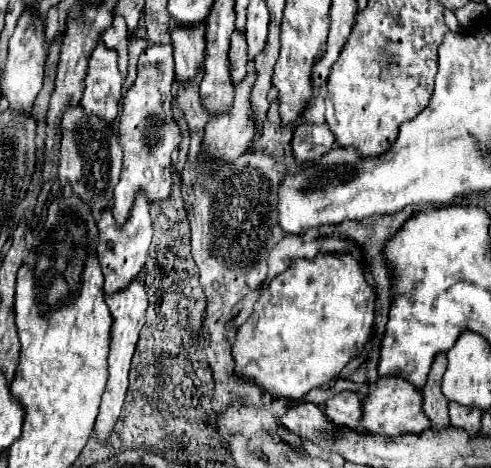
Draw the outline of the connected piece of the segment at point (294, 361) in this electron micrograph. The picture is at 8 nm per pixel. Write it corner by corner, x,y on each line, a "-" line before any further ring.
321,253
315,259
293,259
289,269
273,277
255,303
251,317
237,329
233,343
235,375
239,381
255,383
273,397
301,399
311,389
331,381
355,357
369,339
375,319
375,293
365,281
361,263
343,253
341,259
333,253

